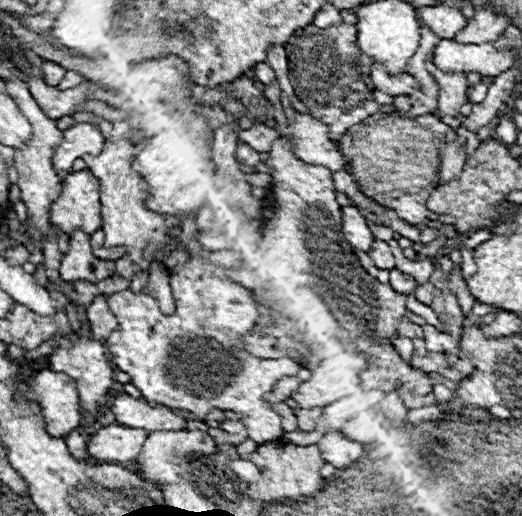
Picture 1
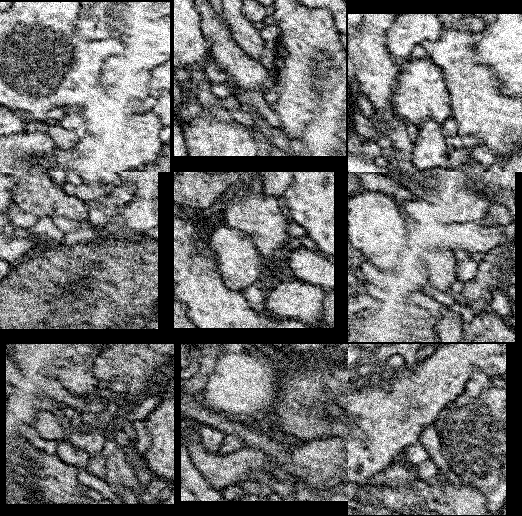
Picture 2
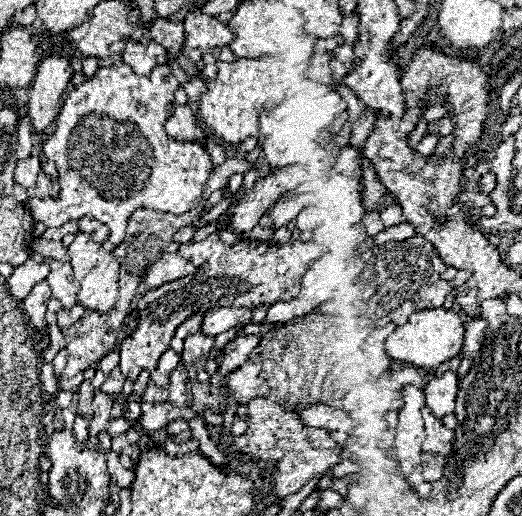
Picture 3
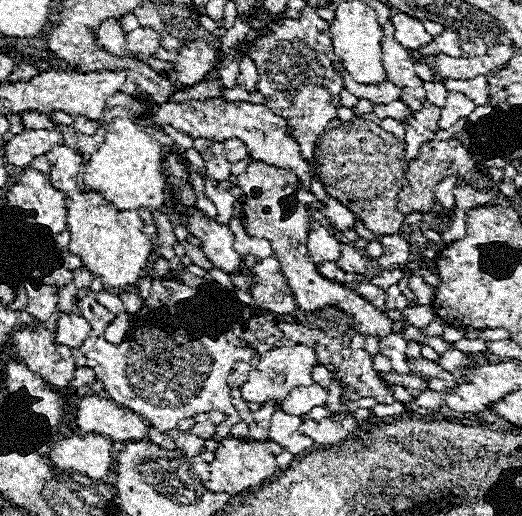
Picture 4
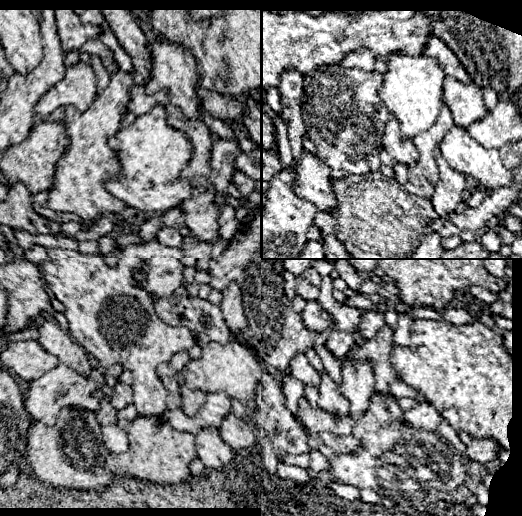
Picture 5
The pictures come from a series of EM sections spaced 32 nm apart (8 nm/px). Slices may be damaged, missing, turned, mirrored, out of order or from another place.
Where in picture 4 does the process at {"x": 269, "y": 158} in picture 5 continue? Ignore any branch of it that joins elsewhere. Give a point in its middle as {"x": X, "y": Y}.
{"x": 235, "y": 151}

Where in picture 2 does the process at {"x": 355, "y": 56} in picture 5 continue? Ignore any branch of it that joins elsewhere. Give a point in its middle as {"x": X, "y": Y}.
{"x": 479, "y": 380}

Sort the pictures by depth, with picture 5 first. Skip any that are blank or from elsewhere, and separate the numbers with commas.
5, 1, 2, 3, 4

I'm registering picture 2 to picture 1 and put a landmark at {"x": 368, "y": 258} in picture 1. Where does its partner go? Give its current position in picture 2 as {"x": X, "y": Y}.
{"x": 31, "y": 428}

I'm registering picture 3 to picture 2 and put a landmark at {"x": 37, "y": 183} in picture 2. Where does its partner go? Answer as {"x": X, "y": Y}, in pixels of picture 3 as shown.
{"x": 97, "y": 340}

